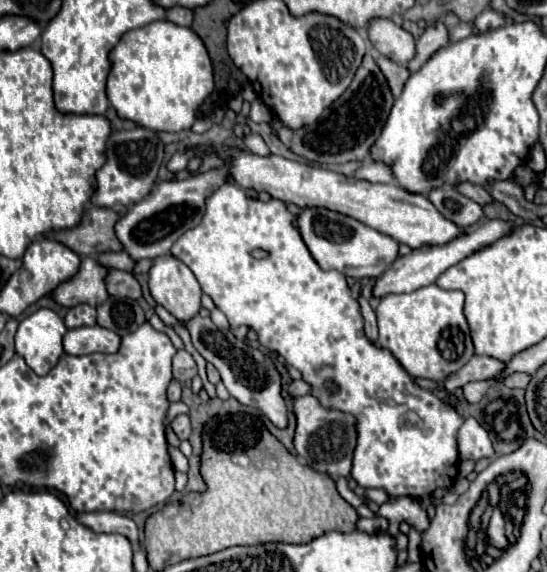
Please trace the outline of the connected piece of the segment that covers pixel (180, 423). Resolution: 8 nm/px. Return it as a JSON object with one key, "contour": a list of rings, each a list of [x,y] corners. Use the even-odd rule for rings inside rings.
{"contour":[[[176,415],[172,421],[172,429],[176,431],[176,435],[184,441],[190,437],[190,417],[188,415]]]}

